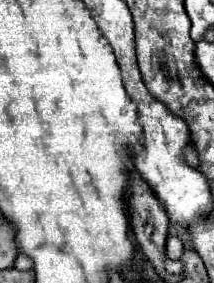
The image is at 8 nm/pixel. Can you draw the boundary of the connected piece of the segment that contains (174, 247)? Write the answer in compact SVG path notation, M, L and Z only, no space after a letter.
M169 236L167 238L167 258L171 260L177 260L181 254L183 254L183 242L179 236Z

